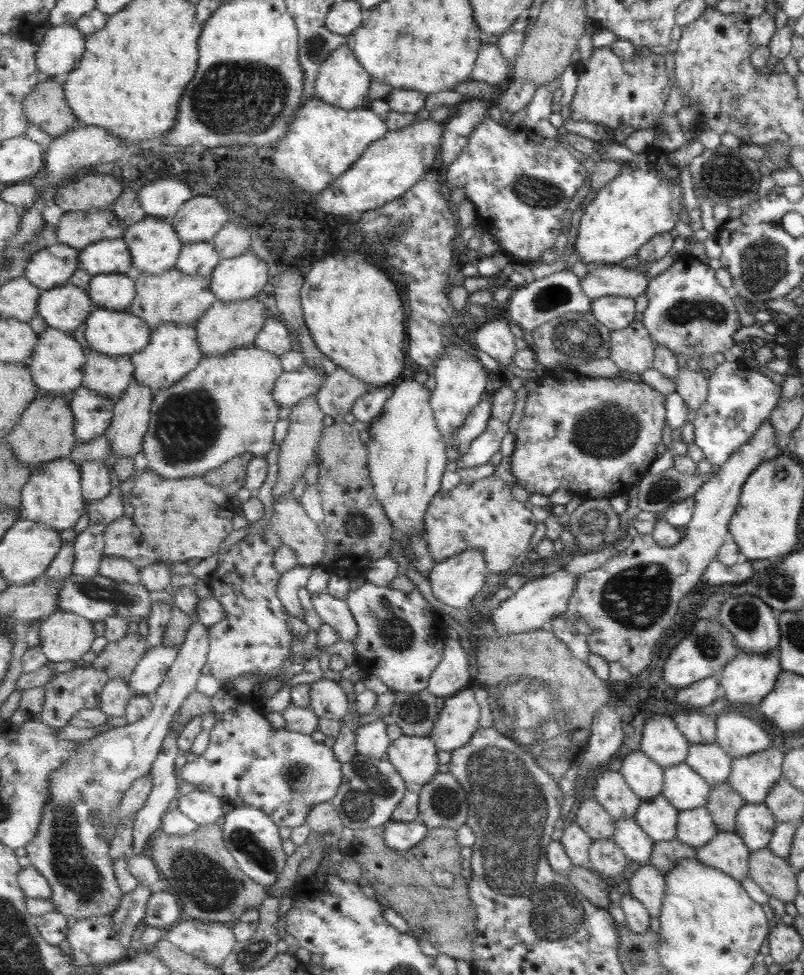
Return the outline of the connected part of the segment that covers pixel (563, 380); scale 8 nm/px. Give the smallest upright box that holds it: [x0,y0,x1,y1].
[512,366,668,499]

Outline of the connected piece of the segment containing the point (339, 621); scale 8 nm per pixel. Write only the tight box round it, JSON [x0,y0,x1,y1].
[311,591,359,642]

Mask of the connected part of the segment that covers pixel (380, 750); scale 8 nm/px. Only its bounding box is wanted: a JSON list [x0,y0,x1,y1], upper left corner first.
[356,718,392,758]

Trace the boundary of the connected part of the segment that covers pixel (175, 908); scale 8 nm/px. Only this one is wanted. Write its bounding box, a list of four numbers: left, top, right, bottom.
[144,888,181,930]

